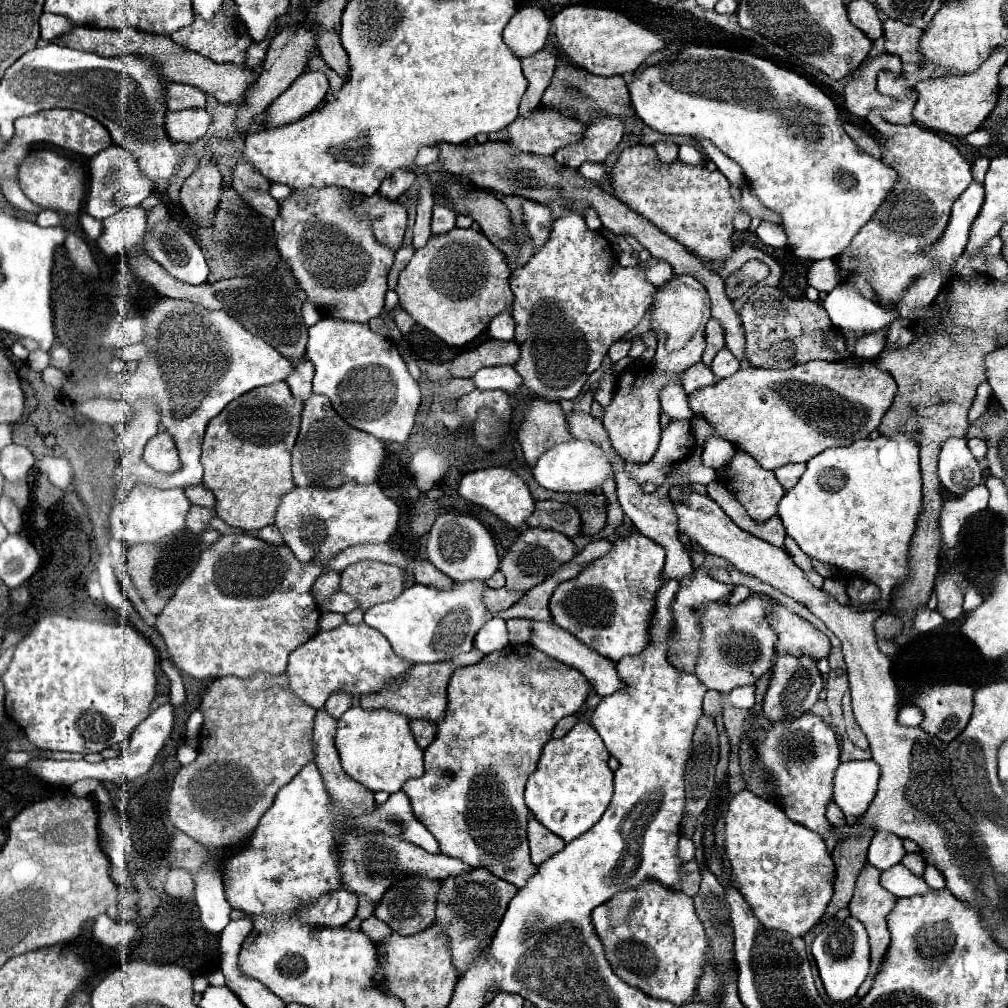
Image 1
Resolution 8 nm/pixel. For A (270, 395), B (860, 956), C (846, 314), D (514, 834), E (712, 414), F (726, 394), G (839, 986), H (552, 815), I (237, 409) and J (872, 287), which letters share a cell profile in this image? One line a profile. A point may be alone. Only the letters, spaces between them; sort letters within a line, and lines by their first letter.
A I
B G
C
D
E F
H
J

